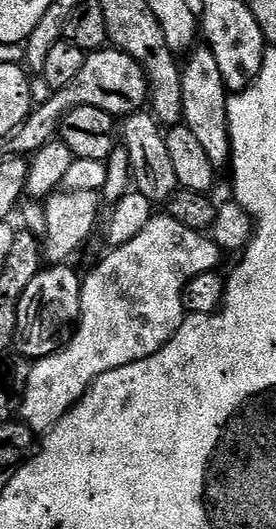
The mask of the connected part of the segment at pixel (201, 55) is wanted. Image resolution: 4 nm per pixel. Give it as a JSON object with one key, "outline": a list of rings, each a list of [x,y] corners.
{"outline":[[[205,45],[199,46],[190,57],[182,67],[182,123],[188,129],[192,129],[193,135],[208,153],[208,161],[212,161],[215,169],[229,168],[230,126],[226,108],[228,92],[224,85],[224,77],[220,77],[220,64],[216,61],[216,53],[212,53]]]}

